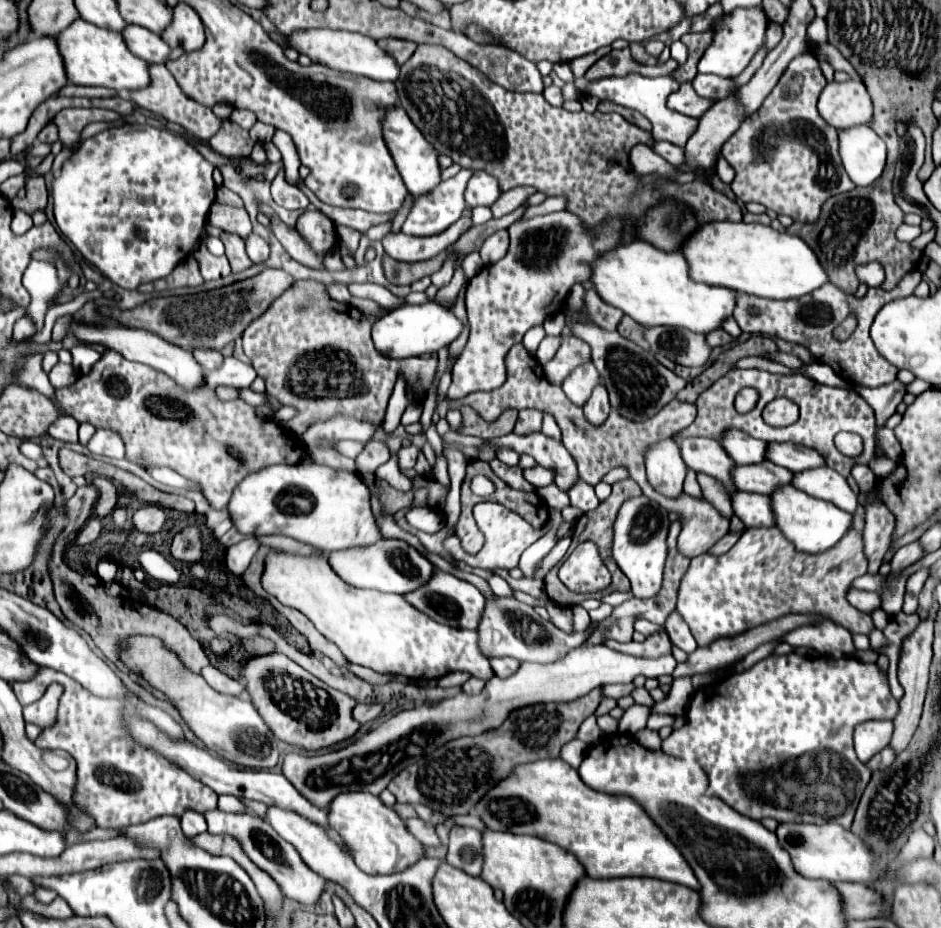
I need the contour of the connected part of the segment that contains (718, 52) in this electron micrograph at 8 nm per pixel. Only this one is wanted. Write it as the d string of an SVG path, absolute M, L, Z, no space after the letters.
M735 8L733 12L721 14L719 18L733 18L733 20L729 20L727 24L721 24L715 30L711 46L705 50L703 58L699 60L699 72L701 74L717 74L723 78L735 78L749 66L753 56L765 44L765 32L769 26L769 18L763 8Z

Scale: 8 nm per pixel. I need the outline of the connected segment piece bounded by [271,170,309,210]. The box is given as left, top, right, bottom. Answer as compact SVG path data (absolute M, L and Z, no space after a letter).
M283 170L275 176L271 184L271 194L273 194L275 204L287 210L305 210L309 206L309 198L297 186L291 186L289 182L285 182Z

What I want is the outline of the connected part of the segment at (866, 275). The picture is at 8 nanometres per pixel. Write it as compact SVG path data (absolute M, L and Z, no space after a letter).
M863 264L863 266L857 266L857 278L859 278L861 284L867 284L869 288L877 288L885 280L883 266L879 266L879 264Z

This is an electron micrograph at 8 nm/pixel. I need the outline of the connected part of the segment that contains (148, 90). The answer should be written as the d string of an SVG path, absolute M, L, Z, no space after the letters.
M151 64L151 86L145 86L143 90L131 90L129 94L131 94L131 100L135 100L139 108L161 114L167 122L175 122L183 126L187 134L191 134L197 140L209 140L221 128L221 120L209 108L197 104L195 100L187 98L181 92L179 84L175 82L175 78L171 78L171 72L165 68L165 64Z

